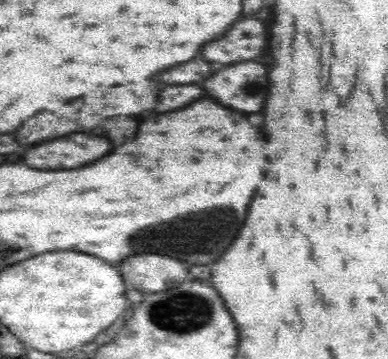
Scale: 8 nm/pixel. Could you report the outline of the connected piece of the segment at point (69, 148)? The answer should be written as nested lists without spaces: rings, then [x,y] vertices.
[[[70,134],[68,138],[52,140],[26,150],[24,162],[42,170],[80,168],[112,152],[112,144],[100,136]]]

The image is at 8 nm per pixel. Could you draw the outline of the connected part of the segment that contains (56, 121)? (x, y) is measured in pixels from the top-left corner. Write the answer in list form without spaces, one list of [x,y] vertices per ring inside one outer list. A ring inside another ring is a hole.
[[[40,112],[36,114],[28,124],[24,124],[20,130],[16,130],[16,140],[22,146],[30,146],[36,142],[52,140],[70,132],[80,132],[78,124],[72,124],[70,120],[62,120],[60,116],[52,112]]]

